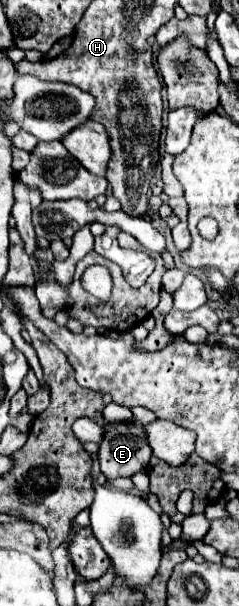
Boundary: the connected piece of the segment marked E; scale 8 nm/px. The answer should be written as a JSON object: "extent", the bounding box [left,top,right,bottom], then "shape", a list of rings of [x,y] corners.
{"extent":[99,422,151,480],"shape":[[[105,422],[103,440],[99,444],[99,464],[107,480],[117,476],[133,476],[147,468],[151,448],[145,440],[145,426],[133,422]]]}

